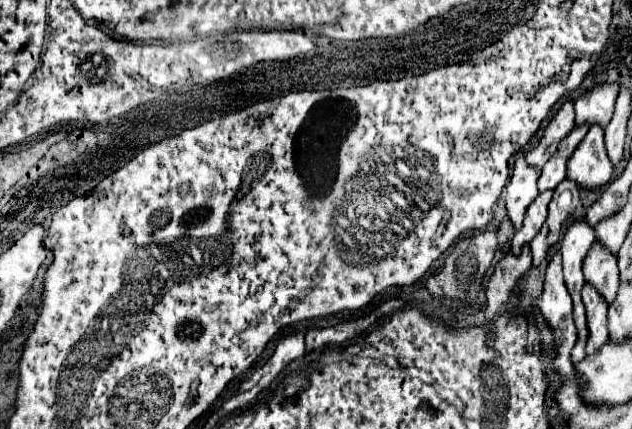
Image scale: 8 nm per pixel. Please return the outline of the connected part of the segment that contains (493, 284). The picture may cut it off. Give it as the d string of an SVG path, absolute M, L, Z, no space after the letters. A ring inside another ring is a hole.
M522 246L520 256L514 256L512 252L508 252L494 268L494 274L488 280L486 286L486 320L492 322L502 304L508 302L512 288L516 286L518 278L532 266L532 254L530 254L530 246Z

